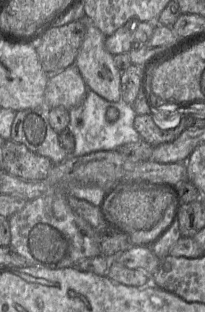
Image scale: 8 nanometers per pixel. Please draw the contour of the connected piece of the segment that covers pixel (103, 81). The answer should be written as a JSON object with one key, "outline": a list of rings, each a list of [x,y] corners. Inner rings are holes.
{"outline":[[[86,16],[85,19],[78,21],[84,22],[86,32],[75,65],[88,90],[92,90],[109,102],[118,102],[121,100],[121,71],[115,65],[114,55],[108,52],[105,47],[107,37]]]}

